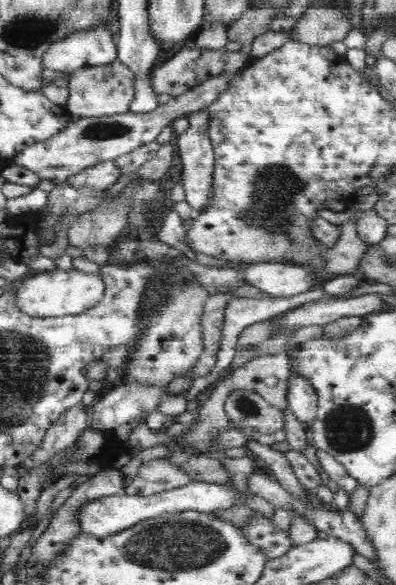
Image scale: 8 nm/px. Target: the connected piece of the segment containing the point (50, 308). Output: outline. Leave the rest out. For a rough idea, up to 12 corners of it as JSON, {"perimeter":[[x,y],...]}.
{"perimeter":[[42,271],[22,281],[20,312],[50,319],[87,312],[104,296],[98,274]]}

